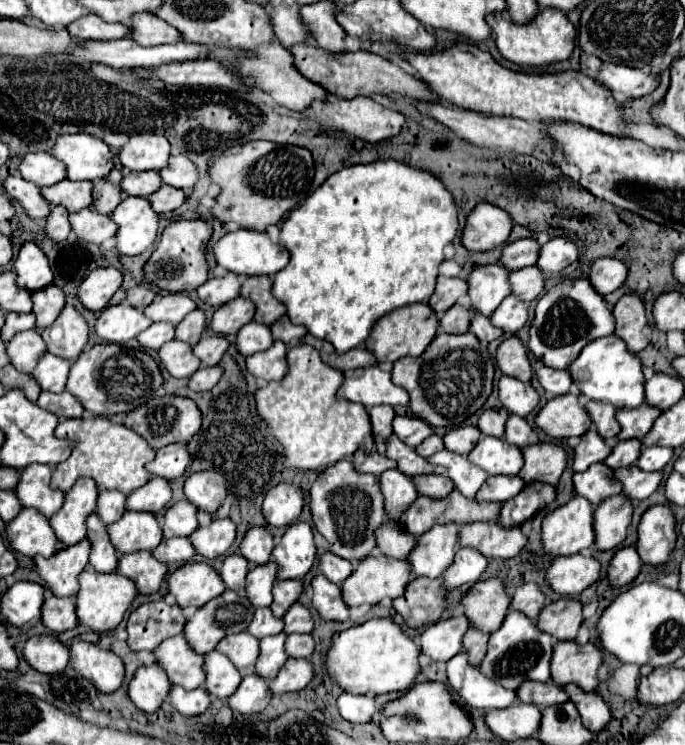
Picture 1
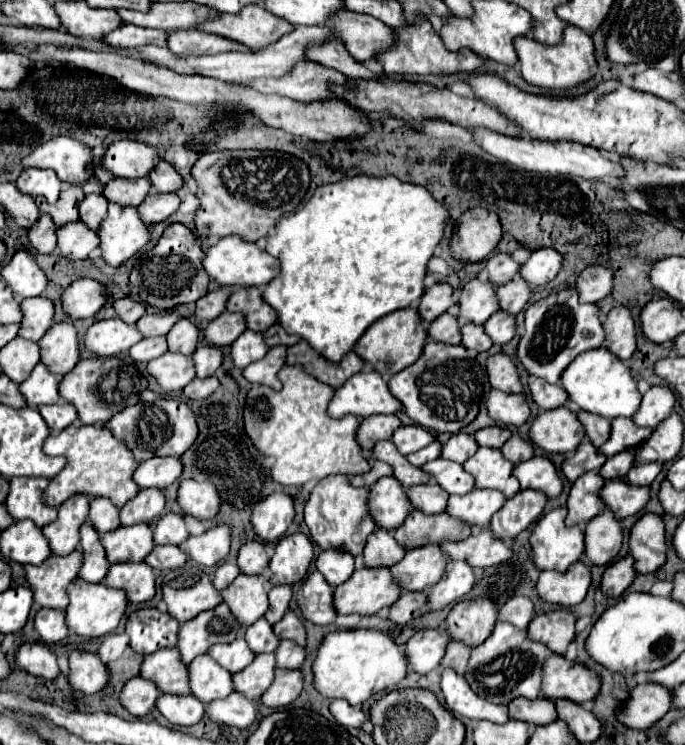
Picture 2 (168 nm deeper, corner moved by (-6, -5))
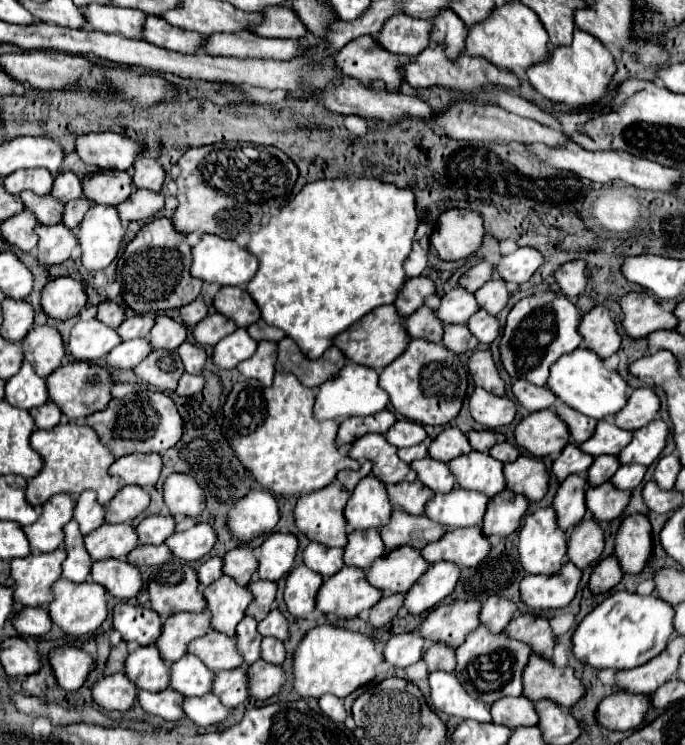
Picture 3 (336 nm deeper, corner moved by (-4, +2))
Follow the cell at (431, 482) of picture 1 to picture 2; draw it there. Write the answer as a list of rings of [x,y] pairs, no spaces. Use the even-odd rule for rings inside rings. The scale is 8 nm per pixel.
[[[437,483],[407,487],[405,495],[409,495],[409,503],[413,505],[413,509],[423,511],[425,515],[443,513],[449,499],[449,495]]]

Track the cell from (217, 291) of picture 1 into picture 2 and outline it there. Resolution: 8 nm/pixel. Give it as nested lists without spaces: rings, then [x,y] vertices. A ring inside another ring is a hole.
[[[215,289],[211,293],[207,293],[205,297],[201,297],[195,305],[195,317],[199,323],[203,321],[211,321],[215,317],[219,317],[225,311],[225,303],[227,303],[227,293],[223,289]]]

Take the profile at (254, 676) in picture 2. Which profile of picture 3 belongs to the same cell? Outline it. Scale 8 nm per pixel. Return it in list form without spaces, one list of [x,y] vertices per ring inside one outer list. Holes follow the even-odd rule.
[[[247,664],[235,668],[235,670],[225,670],[215,674],[215,688],[213,692],[227,704],[229,708],[235,708],[243,704],[249,698],[249,672]]]

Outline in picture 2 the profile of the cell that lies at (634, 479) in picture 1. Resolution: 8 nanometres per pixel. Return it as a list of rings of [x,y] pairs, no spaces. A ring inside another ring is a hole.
[[[611,479],[605,481],[605,487],[601,487],[601,499],[605,499],[605,507],[613,511],[619,521],[623,521],[647,505],[649,487],[637,487],[625,479]]]

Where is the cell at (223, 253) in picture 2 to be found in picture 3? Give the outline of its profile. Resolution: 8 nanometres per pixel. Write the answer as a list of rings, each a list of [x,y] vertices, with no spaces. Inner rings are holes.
[[[205,234],[201,242],[193,248],[191,274],[201,278],[203,282],[217,282],[221,286],[241,286],[241,284],[247,284],[251,276],[255,276],[259,268],[257,262],[259,260],[255,260],[255,256],[247,252],[247,248],[241,248],[235,240],[225,240],[215,234]]]

